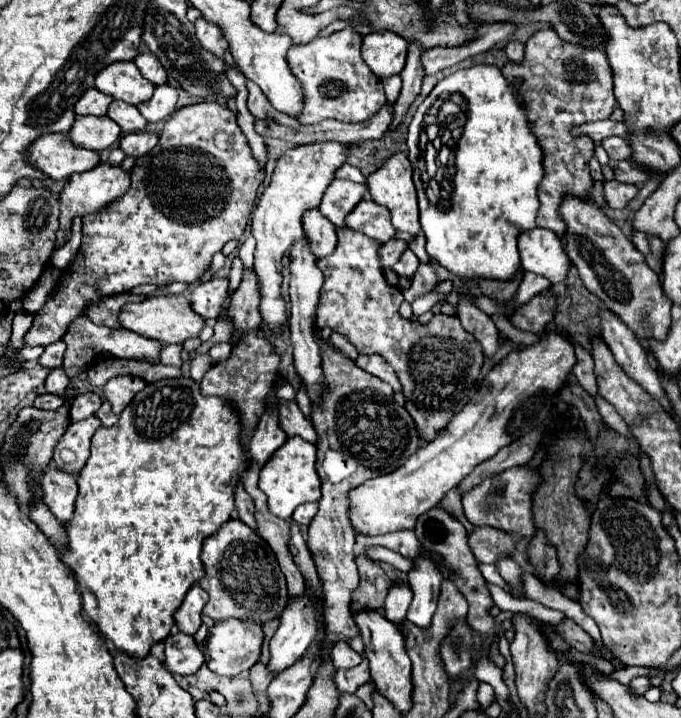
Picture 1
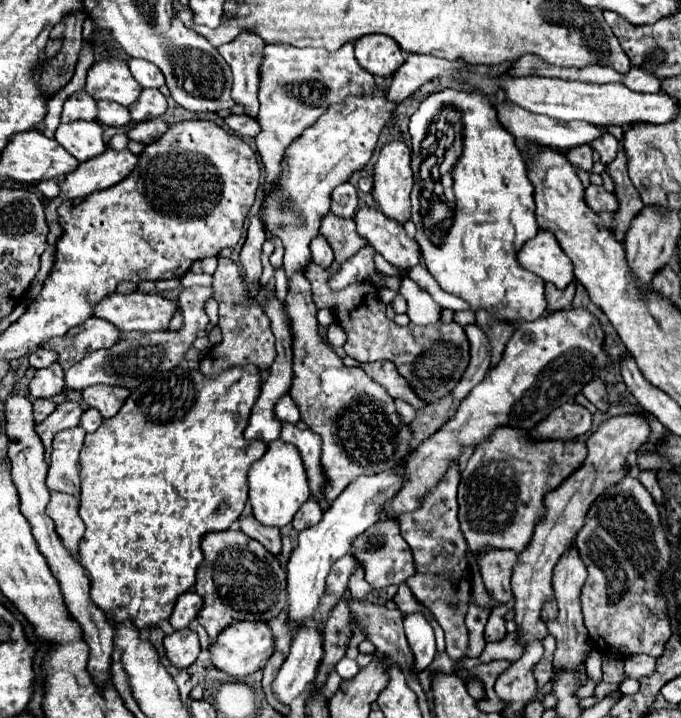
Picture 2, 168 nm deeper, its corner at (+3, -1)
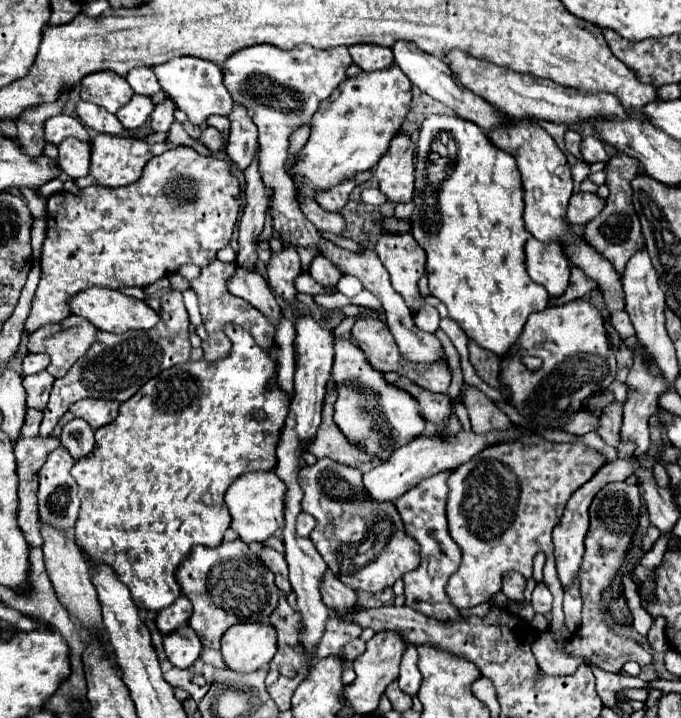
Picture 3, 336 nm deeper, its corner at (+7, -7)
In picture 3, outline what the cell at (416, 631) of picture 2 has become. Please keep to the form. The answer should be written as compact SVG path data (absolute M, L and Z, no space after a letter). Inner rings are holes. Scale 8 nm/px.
M407 645L405 653L403 653L403 661L401 661L401 673L399 673L399 687L409 693L415 695L419 691L421 685L421 673L417 669L417 661L419 661L419 653L415 645Z

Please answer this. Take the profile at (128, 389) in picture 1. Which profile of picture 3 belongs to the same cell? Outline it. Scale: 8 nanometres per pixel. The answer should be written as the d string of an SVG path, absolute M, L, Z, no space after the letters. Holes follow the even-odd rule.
M81 399L69 407L75 417L85 419L93 429L99 429L111 421L115 421L119 403L109 399Z

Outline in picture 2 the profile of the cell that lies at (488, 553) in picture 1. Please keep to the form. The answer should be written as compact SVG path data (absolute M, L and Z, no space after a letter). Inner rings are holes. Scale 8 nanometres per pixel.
M487 551L485 555L481 555L479 569L481 569L485 589L489 591L491 597L495 597L501 603L513 597L509 579L515 563L517 563L515 551Z

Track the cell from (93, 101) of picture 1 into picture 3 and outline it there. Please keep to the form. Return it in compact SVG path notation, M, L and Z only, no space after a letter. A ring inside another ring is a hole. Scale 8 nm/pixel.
M65 113L47 119L45 141L51 141L51 143L59 145L65 137L77 137L81 141L89 141L89 135L87 135L87 131L85 131L85 127L81 125L79 119L71 117L71 115L65 115Z

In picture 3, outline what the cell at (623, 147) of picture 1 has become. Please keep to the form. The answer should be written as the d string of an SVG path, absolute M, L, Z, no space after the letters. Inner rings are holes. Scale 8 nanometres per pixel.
M585 137L583 143L581 143L581 153L583 153L583 159L587 163L595 163L595 161L607 161L607 151L605 151L605 143L597 137Z

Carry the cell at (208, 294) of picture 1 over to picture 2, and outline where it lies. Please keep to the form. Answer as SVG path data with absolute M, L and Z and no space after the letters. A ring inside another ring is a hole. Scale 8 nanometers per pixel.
M193 285L183 289L177 297L183 315L183 327L179 331L167 329L159 333L121 333L117 343L113 343L113 347L91 351L83 361L75 363L65 371L65 391L67 389L83 391L91 385L115 385L133 391L149 377L155 377L157 373L177 367L185 359L193 341L197 339L197 333L205 329L205 325L209 323L209 317L203 311L203 305L209 297L211 297L211 287Z

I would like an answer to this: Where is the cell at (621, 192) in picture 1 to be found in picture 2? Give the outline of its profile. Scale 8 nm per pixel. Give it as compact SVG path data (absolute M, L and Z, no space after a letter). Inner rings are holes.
M589 185L585 189L585 203L589 205L589 209L593 209L595 213L601 211L615 211L617 209L617 199L613 193L605 191L603 187L597 185Z

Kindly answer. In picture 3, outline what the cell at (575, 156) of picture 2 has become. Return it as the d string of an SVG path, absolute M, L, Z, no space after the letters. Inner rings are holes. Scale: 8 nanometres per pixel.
M569 129L569 131L565 133L565 147L567 147L567 151L569 151L571 155L575 155L577 159L583 159L583 157L581 157L581 135L575 133L573 129Z

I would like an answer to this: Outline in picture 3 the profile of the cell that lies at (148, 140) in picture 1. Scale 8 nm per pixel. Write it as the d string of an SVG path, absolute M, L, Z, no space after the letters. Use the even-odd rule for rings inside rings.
M169 97L155 107L155 111L151 115L153 133L167 133L169 131L169 125L173 121L173 111L175 111L175 103Z

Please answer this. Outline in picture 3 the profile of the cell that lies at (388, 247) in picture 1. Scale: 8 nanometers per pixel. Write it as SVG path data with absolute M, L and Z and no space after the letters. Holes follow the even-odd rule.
M301 273L295 279L295 287L299 293L309 293L309 295L331 295L337 293L337 289L325 289L323 285L317 285L317 281L313 281L313 277L309 273Z

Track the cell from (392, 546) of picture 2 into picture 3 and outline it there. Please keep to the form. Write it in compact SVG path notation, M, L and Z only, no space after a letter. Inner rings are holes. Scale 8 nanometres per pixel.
M319 459L317 473L309 471L311 469L303 469L303 473L299 473L299 485L305 493L301 505L305 513L317 519L311 541L339 581L355 591L379 593L407 571L417 569L421 561L419 545L405 535L395 503L369 501L361 485L359 469L339 465L331 459Z

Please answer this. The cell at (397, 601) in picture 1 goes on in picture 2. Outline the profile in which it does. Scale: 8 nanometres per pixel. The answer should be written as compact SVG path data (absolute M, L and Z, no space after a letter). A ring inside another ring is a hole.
M401 583L399 585L399 591L397 591L397 595L393 597L393 601L397 603L397 607L399 607L399 611L403 611L403 613L419 613L423 607L413 599L413 595L411 595L411 591L409 591L409 587L405 585L405 583Z

